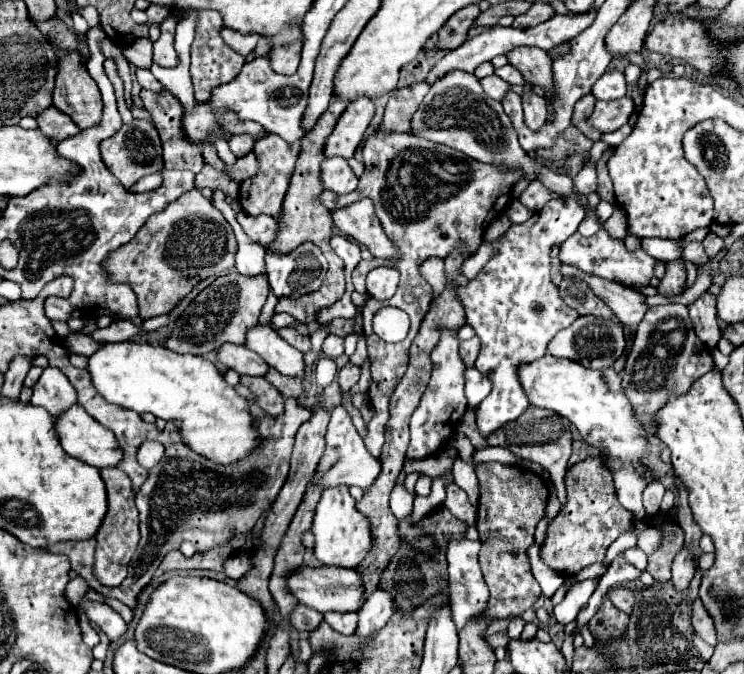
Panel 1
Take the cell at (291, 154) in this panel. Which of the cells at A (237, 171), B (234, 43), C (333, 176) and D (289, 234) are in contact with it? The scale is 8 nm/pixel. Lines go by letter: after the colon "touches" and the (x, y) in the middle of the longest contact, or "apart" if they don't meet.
A: touches (257, 167)
B: apart
C: apart
D: touches (290, 179)

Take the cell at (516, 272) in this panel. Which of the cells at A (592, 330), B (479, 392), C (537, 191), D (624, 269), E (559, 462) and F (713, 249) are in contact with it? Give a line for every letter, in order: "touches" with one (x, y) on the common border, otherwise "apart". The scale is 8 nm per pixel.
A: touches (559, 331)
B: touches (488, 379)
C: touches (545, 203)
D: touches (567, 237)
E: touches (508, 421)
F: apart

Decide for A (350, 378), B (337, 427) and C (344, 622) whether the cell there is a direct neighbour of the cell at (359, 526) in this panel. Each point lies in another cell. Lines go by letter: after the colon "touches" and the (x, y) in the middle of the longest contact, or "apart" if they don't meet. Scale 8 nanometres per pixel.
A: apart
B: touches (335, 486)
C: apart

